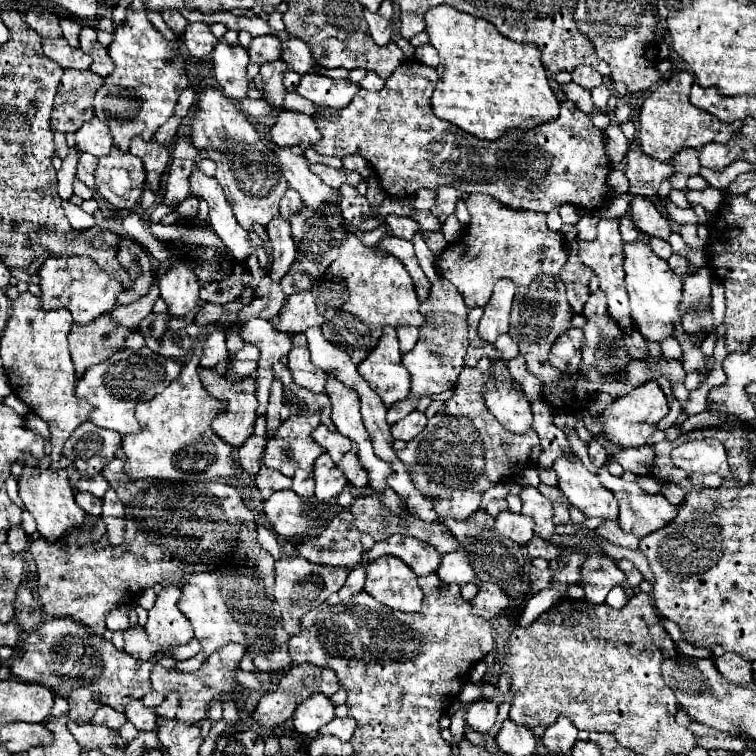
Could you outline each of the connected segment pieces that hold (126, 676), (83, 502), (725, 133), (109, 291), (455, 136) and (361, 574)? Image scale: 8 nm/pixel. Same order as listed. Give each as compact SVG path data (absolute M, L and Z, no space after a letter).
M52 618L36 628L20 650L14 654L14 662L10 666L12 674L26 682L42 682L44 686L52 686L54 690L66 690L66 700L70 702L70 720L82 724L90 722L94 710L100 704L108 704L112 708L124 708L130 700L144 698L150 690L150 670L162 656L174 656L174 660L188 660L200 652L200 644L194 638L186 646L170 646L154 654L150 660L134 660L130 654L118 650L110 640L88 630L84 634L84 626L70 618Z
M76 492L76 504L90 516L100 516L102 512L102 502L86 492Z
M680 72L664 80L642 104L640 110L640 146L642 152L648 156L654 156L662 162L670 162L680 150L684 148L700 148L710 142L728 142L734 131L743 126L743 122L737 120L733 126L728 122L720 122L712 114L696 108L690 104L690 86L694 84L694 76L690 72Z
M60 256L60 258L48 258L40 270L40 288L42 288L42 310L56 310L56 308L68 308L72 312L72 318L76 324L88 324L102 314L114 310L118 302L118 294L124 292L122 282L106 274L92 258L86 256Z
M404 60L404 64L386 80L384 88L380 92L370 92L370 90L360 90L358 92L358 98L354 98L354 102L350 102L346 108L342 110L332 110L328 106L320 106L316 110L316 114L312 116L320 134L322 134L322 142L320 144L312 144L312 148L318 152L318 154L324 154L324 156L338 156L338 158L344 158L344 156L352 156L352 154L360 154L364 160L368 160L368 164L374 168L374 172L378 174L384 190L394 196L394 198L406 198L406 196L414 196L416 190L420 188L438 188L442 184L450 184L450 186L458 186L458 190L466 192L466 194L474 194L474 192L484 192L484 194L490 194L494 196L496 200L500 200L502 204L510 206L510 208L522 208L522 210L538 210L538 212L550 212L550 210L558 210L558 204L574 204L586 212L596 212L600 206L602 206L602 200L606 200L610 196L610 190L608 190L608 184L606 184L606 176L608 176L608 154L606 154L606 140L604 140L604 132L600 128L596 128L590 118L570 100L564 100L560 104L560 116L552 122L546 122L546 124L540 124L532 130L512 130L512 132L506 132L504 136L496 138L496 140L480 140L480 138L474 138L472 134L466 134L462 128L446 122L446 120L440 120L434 116L432 112L432 106L430 106L430 98L432 98L432 86L436 86L436 68L432 66L426 66L418 60Z
M360 564L360 566L356 566L354 570L350 570L346 584L344 584L342 590L338 592L340 598L342 598L342 600L348 600L352 594L360 592L360 590L364 588L364 580L366 580L366 570L364 570L364 566Z

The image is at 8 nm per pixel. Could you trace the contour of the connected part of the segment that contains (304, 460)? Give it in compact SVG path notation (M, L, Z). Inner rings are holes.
M320 414L286 418L276 434L268 440L264 464L282 472L284 476L294 476L298 468L310 472L314 460L324 452L322 446L318 446L318 442L314 442L312 438L314 428L318 426Z

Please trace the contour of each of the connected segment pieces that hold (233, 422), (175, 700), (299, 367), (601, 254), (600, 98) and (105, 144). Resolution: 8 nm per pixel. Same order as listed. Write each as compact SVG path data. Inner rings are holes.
M200 368L200 378L202 378L204 386L210 390L210 394L214 394L216 398L222 398L222 400L228 402L228 408L214 418L212 430L220 438L230 442L232 446L242 446L246 442L246 438L252 434L254 422L256 422L258 400L256 400L256 382L254 382L254 378L248 376L248 378L242 378L240 382L230 382L224 376L218 376L218 372L214 372L210 368Z
M178 692L166 694L166 700L158 706L156 716L158 716L158 718L174 718L174 716L176 716L176 710L178 710L178 704L180 704Z
M294 346L288 354L288 368L294 376L294 382L312 390L312 392L324 392L324 386L328 382L328 374L312 366L310 362L310 350Z
M600 220L598 222L598 236L592 242L586 240L578 240L578 258L590 266L598 280L600 280L600 290L606 294L608 298L608 310L610 316L618 322L618 326L622 326L622 330L626 334L630 334L634 330L632 318L630 318L630 304L628 304L628 292L624 286L624 240L620 234L620 222L618 220Z
M600 84L600 86L596 86L594 90L592 90L592 102L594 102L594 106L602 112L602 114L608 114L608 98L610 98L612 94L610 94L610 90L608 90L608 86L606 84Z
M98 118L84 122L76 132L76 148L80 152L90 152L94 156L106 156L112 146L112 136L108 126Z

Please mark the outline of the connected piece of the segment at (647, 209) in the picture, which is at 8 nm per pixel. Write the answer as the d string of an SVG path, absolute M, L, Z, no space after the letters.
M634 196L630 202L630 218L636 222L636 228L640 228L646 234L664 240L668 240L668 236L672 234L672 222L658 212L650 198Z

